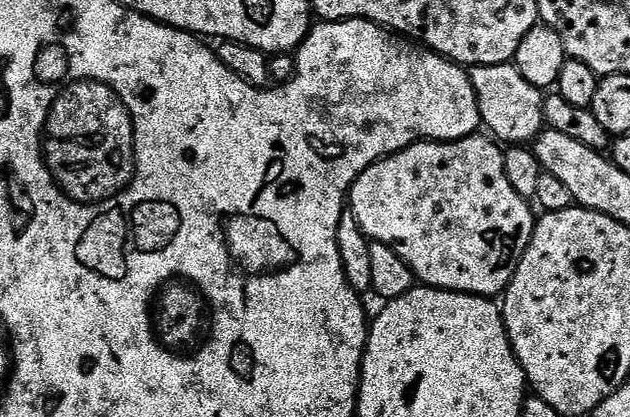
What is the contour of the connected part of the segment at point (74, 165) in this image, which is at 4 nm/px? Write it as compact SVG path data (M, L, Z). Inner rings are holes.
M78 80L62 87L45 123L43 155L58 188L76 204L109 200L133 179L133 115L105 84Z

